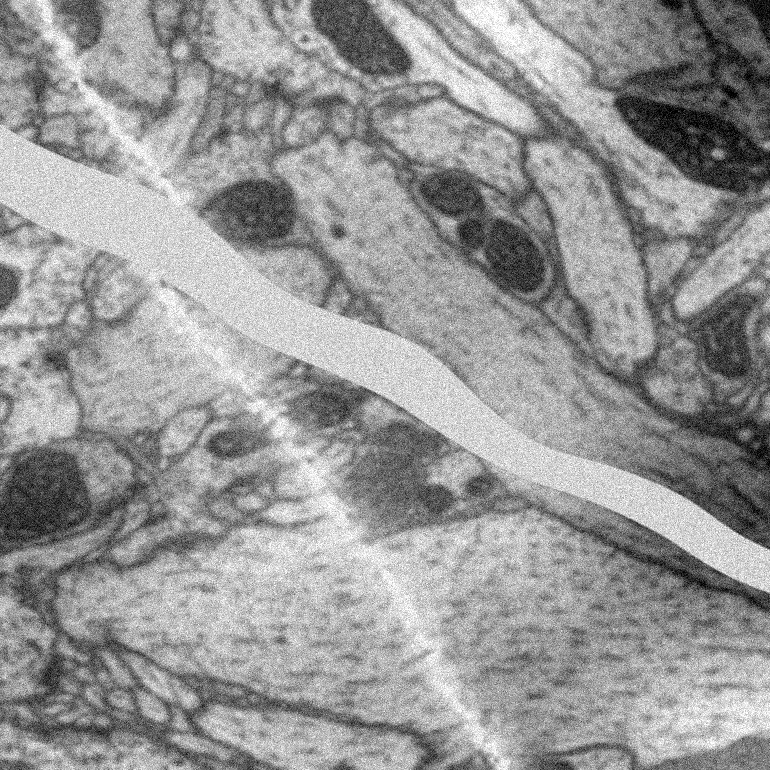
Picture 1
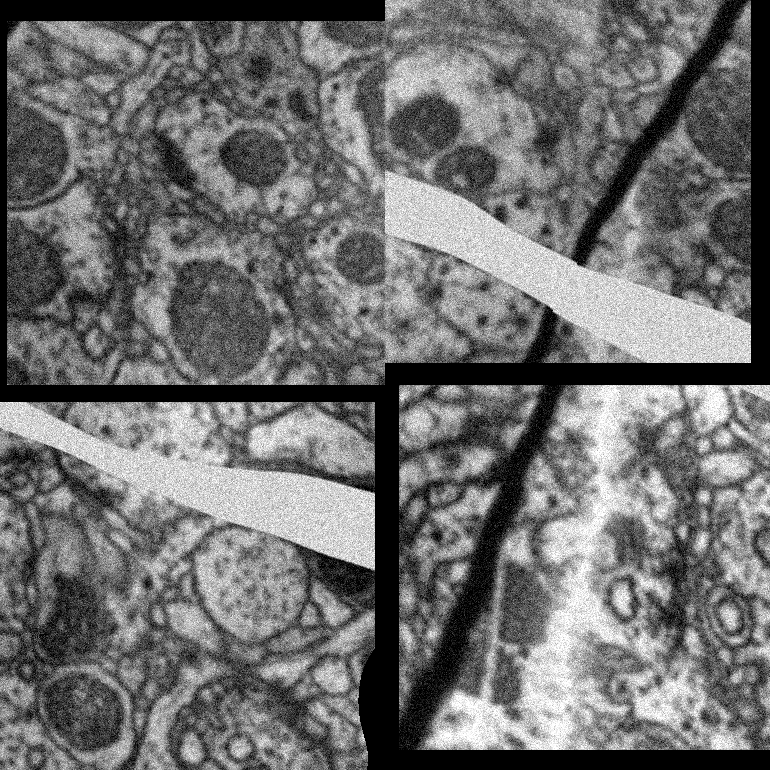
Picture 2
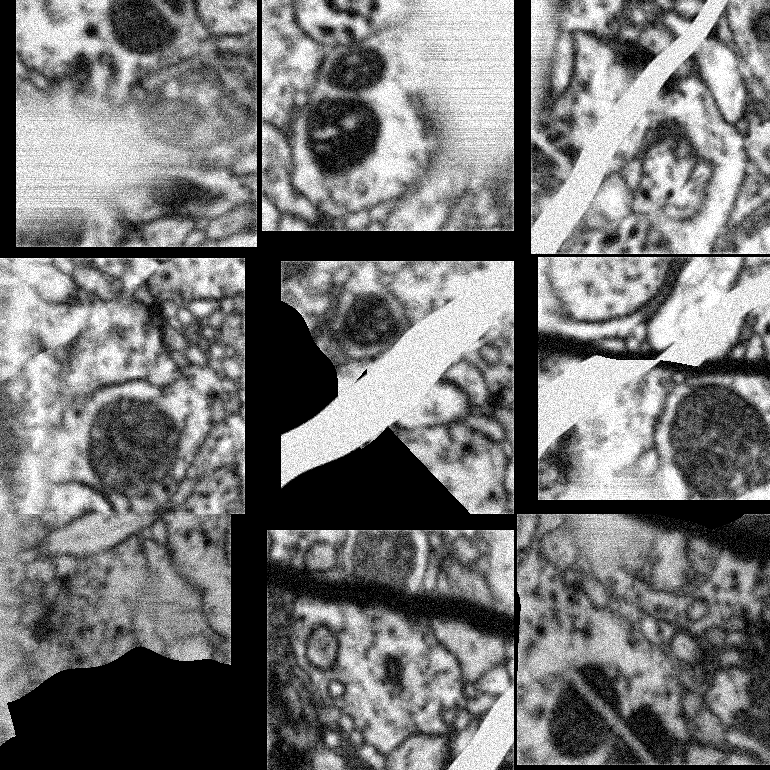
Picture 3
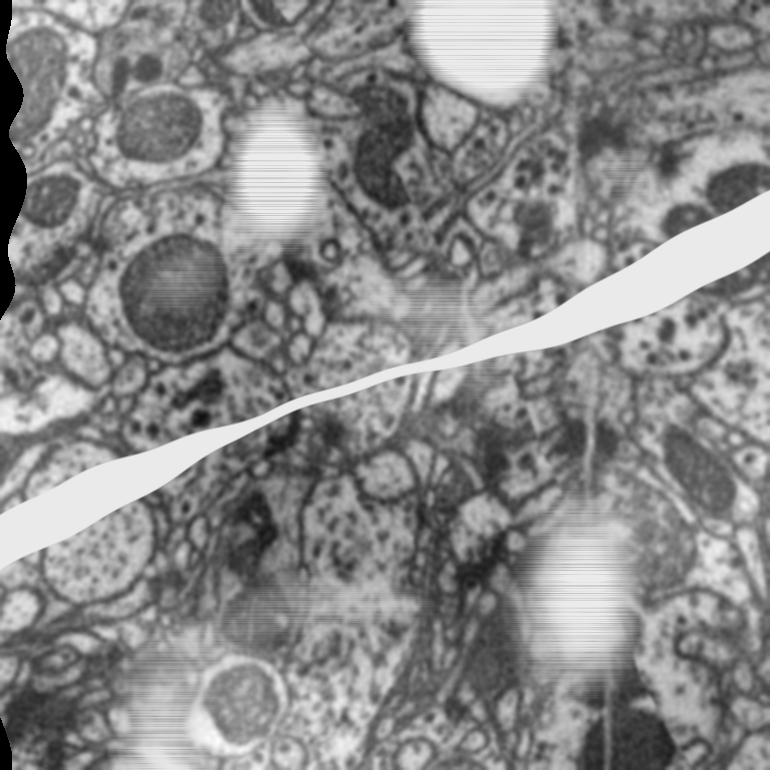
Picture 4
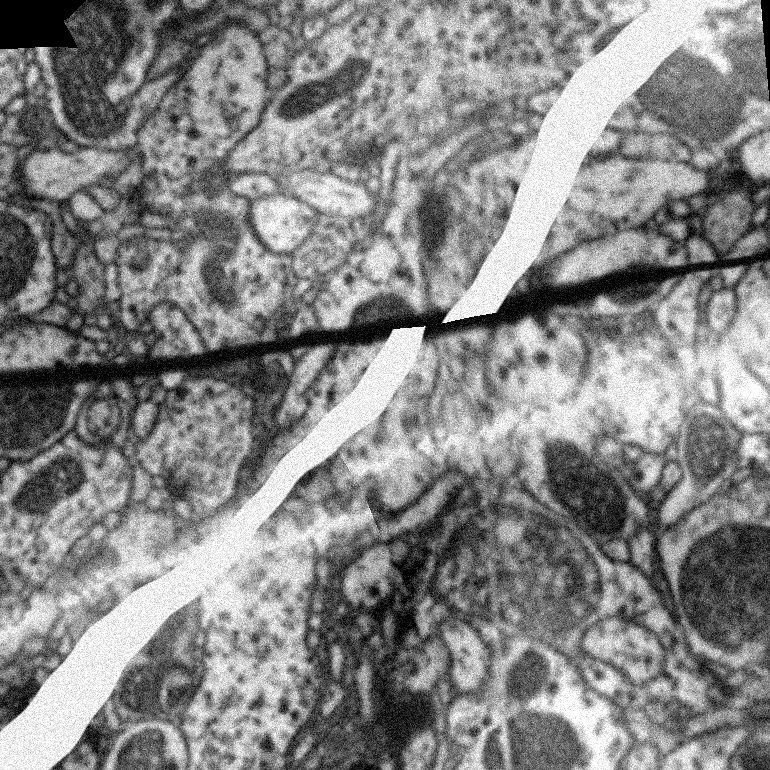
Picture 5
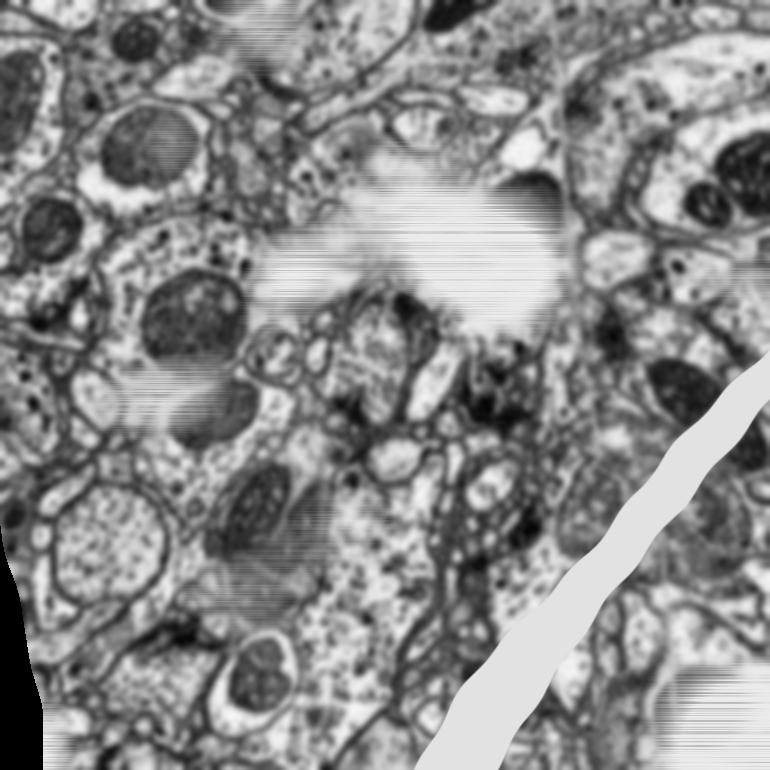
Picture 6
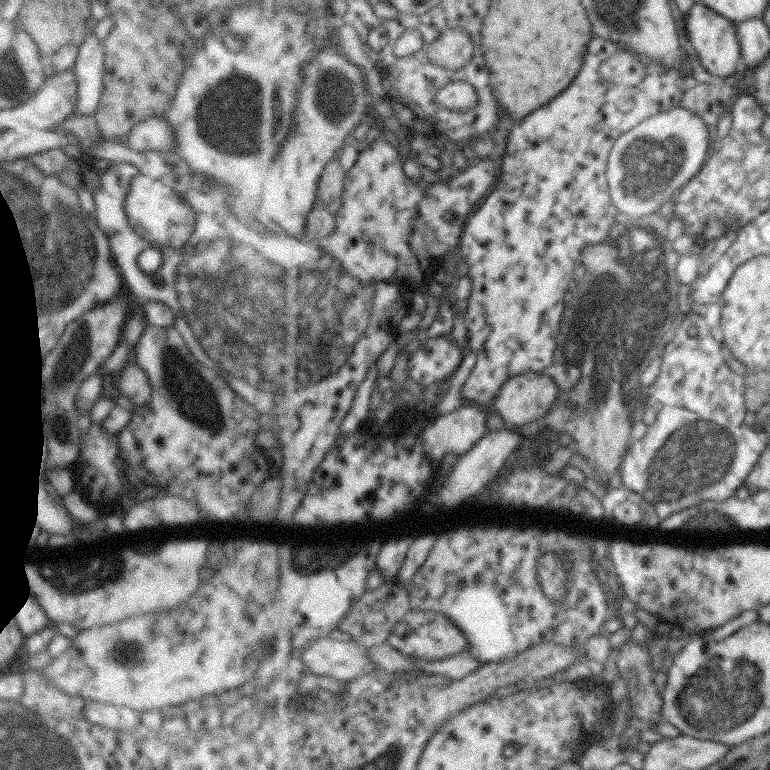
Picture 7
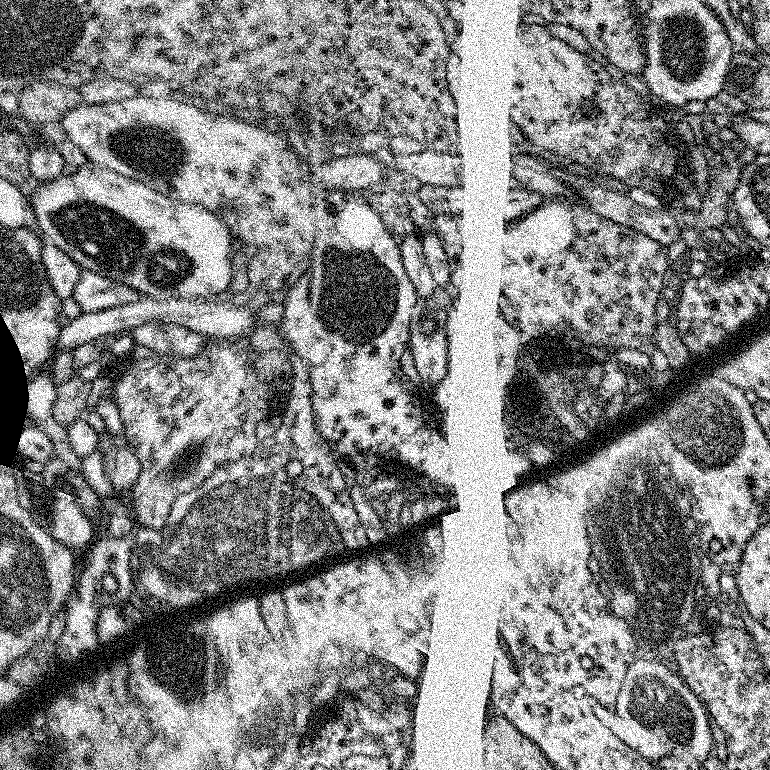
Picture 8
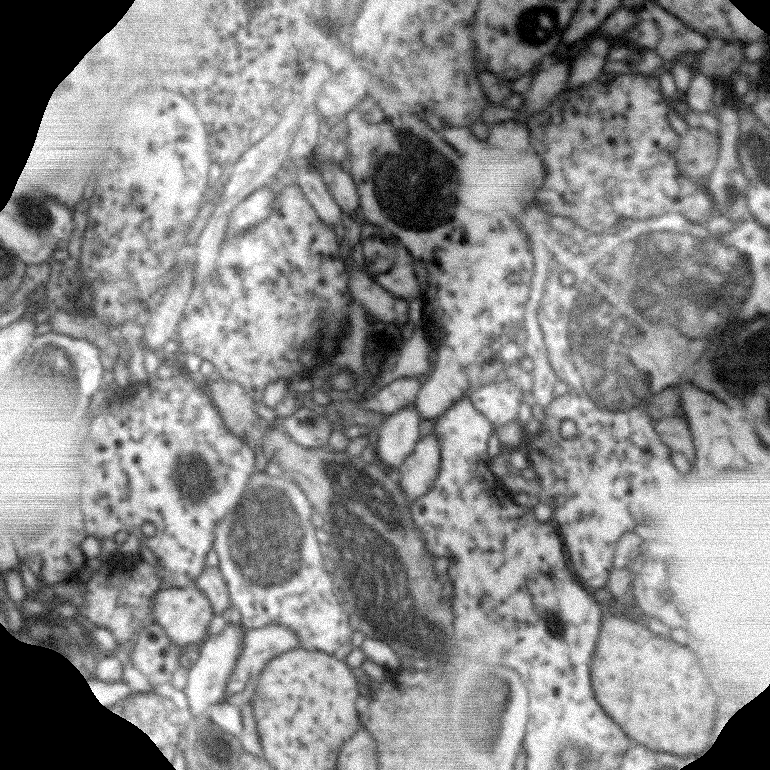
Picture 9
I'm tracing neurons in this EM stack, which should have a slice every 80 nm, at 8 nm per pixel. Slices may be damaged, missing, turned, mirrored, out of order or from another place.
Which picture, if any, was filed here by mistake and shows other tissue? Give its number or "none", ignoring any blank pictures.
1

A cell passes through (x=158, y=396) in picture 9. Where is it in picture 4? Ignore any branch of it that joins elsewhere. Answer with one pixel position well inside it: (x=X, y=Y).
(x=179, y=266)

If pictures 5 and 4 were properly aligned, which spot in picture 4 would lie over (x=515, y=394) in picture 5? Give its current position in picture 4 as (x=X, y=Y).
(x=656, y=362)

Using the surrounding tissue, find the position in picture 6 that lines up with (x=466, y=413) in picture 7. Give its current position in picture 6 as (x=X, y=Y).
(x=444, y=440)

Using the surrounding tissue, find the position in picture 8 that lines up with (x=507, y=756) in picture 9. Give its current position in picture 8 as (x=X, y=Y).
(x=652, y=748)

